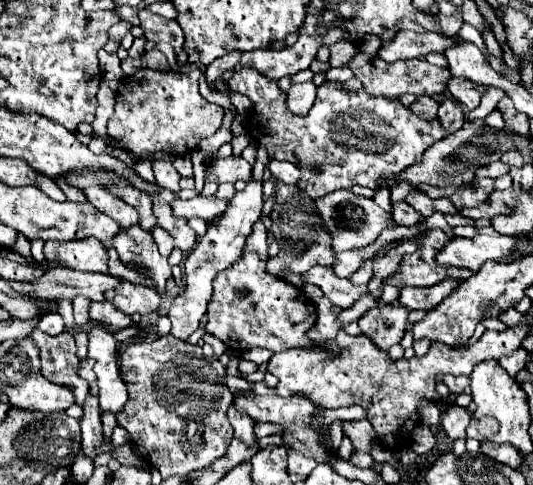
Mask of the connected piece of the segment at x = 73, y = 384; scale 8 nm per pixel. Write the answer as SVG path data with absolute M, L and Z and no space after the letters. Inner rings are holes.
M36 328L30 338L38 344L42 374L50 382L60 382L62 386L70 388L76 398L80 392L88 392L88 382L78 376L80 360L76 358L76 344L72 334L62 332L60 336L48 336Z

